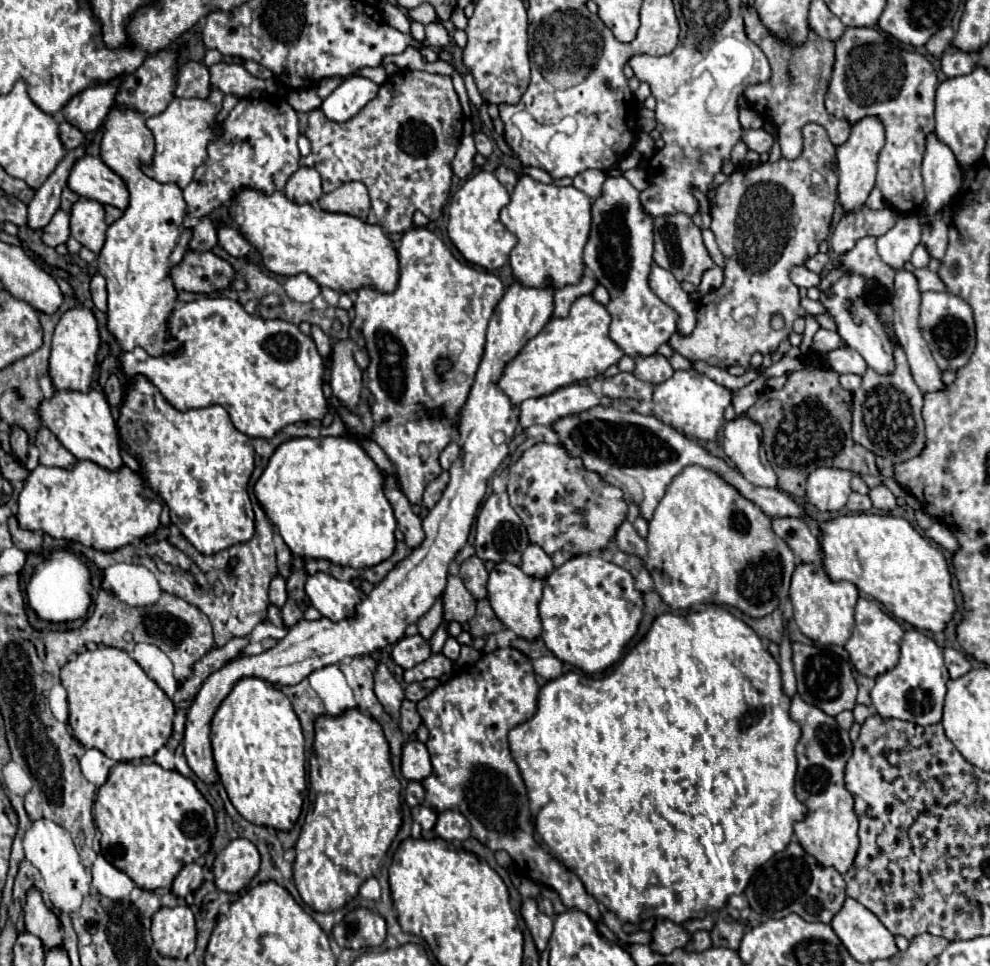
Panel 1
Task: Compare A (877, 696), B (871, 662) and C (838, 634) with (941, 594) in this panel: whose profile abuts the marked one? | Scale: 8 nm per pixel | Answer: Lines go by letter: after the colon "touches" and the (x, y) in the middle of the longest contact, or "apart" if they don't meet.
A: touches (921, 630)
B: touches (881, 605)
C: touches (840, 581)

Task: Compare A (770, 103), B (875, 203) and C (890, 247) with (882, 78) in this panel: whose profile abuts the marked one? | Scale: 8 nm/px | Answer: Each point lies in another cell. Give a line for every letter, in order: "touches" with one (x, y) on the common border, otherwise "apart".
A: touches (827, 90)
B: touches (882, 194)
C: touches (907, 214)

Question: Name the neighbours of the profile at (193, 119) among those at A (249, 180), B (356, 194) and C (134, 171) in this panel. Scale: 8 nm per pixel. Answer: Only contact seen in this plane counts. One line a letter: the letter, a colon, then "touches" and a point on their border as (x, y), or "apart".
A: touches (207, 158)
B: apart
C: touches (154, 151)

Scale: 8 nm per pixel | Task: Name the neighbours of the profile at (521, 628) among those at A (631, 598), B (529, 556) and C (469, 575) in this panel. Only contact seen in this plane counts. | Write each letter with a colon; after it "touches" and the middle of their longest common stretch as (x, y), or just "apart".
A: touches (538, 608)
B: touches (529, 574)
C: touches (486, 586)

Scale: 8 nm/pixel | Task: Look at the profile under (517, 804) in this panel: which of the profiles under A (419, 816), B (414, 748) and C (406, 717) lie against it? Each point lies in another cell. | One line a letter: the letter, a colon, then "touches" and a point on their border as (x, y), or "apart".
A: touches (429, 808)
B: touches (430, 762)
C: touches (418, 713)

